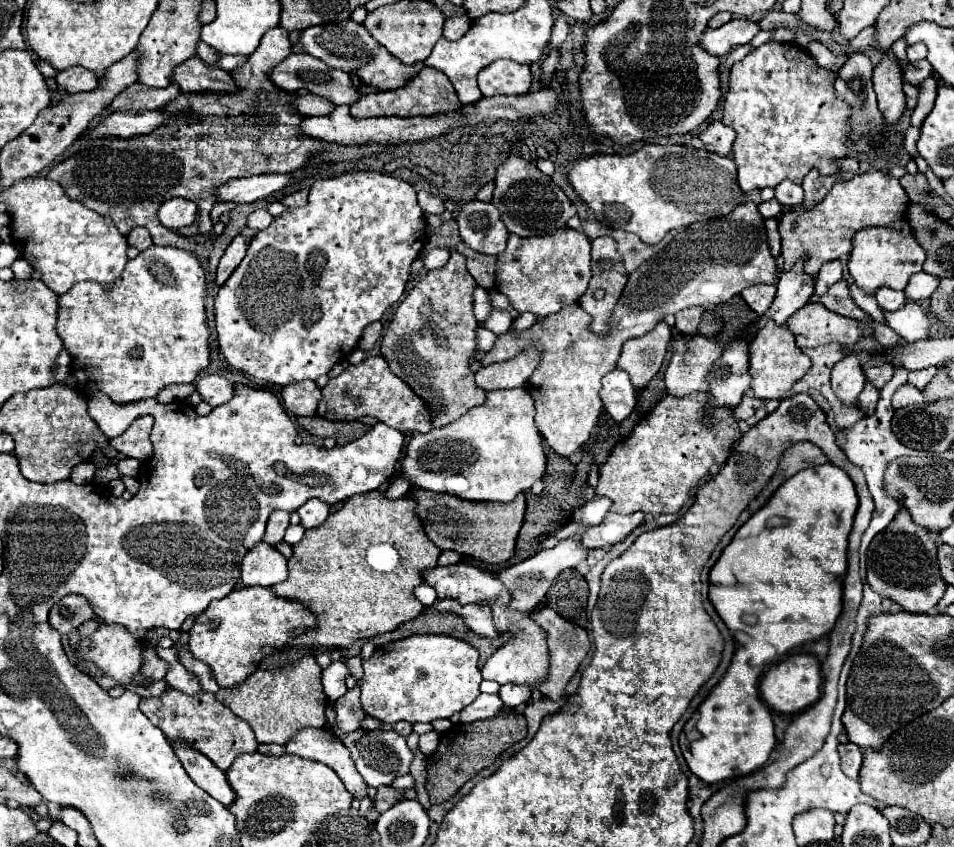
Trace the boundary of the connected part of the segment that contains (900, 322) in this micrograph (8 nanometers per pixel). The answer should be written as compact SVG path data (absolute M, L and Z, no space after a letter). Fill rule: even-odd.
M908 301L900 311L886 313L884 317L886 317L886 323L900 337L904 337L908 343L914 343L914 341L920 341L920 339L928 337L930 319L924 313L924 309L914 301Z

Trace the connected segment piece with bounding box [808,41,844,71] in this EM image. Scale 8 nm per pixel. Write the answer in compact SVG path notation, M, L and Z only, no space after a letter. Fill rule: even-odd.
M812 41L812 43L808 45L808 53L810 53L810 57L812 57L820 67L828 67L828 69L832 69L832 71L840 69L840 65L844 63L844 59L836 57L834 53L830 53L830 49L824 47L824 45L818 43L818 41Z

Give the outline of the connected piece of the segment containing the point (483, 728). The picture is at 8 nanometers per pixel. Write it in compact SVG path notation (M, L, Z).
M502 711L490 719L454 725L448 733L440 737L440 745L436 753L432 753L426 759L426 771L428 771L426 791L430 795L430 801L432 803L448 801L470 777L474 777L480 769L490 767L504 749L512 747L524 737L526 737L524 715L512 715L512 713L502 713Z

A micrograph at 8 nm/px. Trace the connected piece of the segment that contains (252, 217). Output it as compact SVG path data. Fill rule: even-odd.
M256 209L248 215L248 227L254 231L262 231L272 223L272 215L266 209Z

